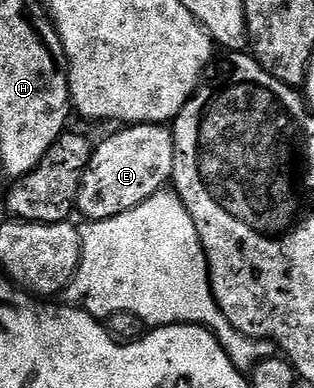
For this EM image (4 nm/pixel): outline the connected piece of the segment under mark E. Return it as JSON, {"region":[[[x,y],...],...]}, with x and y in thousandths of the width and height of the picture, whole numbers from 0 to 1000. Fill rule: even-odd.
{"region":[[[510,317],[401,322],[376,332],[366,348],[309,361],[293,405],[280,415],[280,436],[268,436],[268,456],[255,466],[255,497],[242,526],[245,552],[252,557],[261,552],[264,567],[303,575],[433,539],[433,528],[471,518],[551,464],[557,405],[554,340],[538,325]]]}

